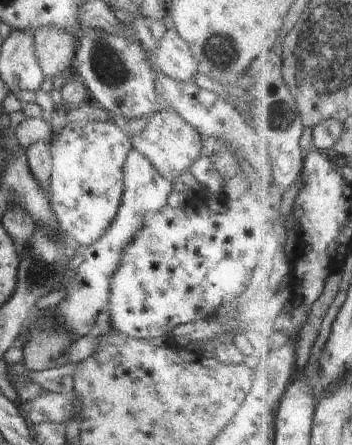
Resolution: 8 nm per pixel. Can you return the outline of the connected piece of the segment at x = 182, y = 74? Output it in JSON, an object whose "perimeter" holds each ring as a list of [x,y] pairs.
{"perimeter":[[[174,28],[167,29],[157,43],[155,66],[173,80],[193,83],[197,63],[181,35]]]}

